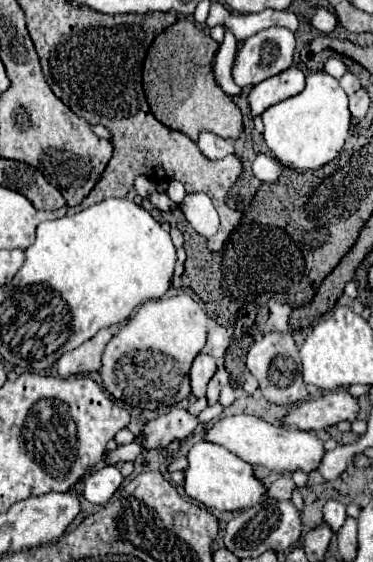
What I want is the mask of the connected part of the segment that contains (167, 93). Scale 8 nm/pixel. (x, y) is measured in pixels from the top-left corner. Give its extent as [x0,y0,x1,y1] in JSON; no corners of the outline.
[143,17,243,141]

